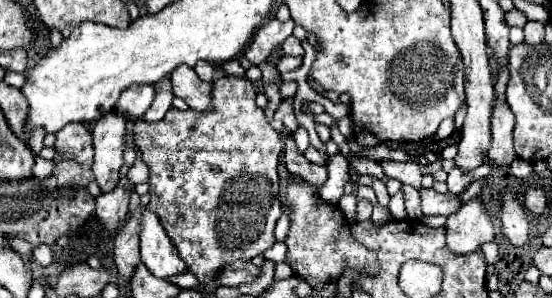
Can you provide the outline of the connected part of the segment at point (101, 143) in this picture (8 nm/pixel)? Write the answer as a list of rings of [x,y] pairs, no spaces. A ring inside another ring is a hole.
[[[108,112],[100,120],[96,120],[92,136],[94,136],[94,176],[104,192],[110,192],[120,178],[122,154],[124,154],[124,124],[126,116],[122,112]]]

